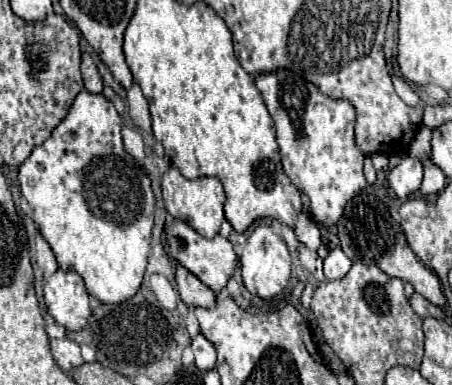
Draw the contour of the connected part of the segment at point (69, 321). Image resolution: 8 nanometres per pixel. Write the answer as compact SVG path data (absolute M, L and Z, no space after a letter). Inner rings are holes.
M57 270L43 286L47 312L67 330L81 330L91 316L89 294L79 274Z

